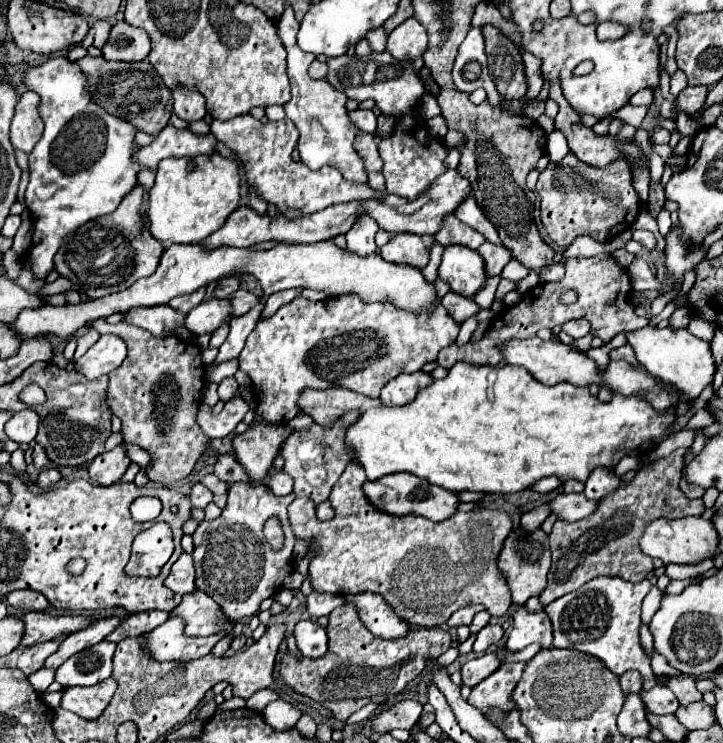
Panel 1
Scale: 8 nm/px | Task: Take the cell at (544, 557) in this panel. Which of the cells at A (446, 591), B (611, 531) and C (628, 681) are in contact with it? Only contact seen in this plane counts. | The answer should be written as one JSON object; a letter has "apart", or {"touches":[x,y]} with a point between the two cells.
{"A":{"touches":[499,571]},"B":{"touches":[550,565]},"C":"apart"}

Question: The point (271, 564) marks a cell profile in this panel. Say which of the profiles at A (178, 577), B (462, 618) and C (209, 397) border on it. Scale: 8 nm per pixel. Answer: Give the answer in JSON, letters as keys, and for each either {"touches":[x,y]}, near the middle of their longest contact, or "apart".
{"A":{"touches":[194,571]},"B":"apart","C":"apart"}

